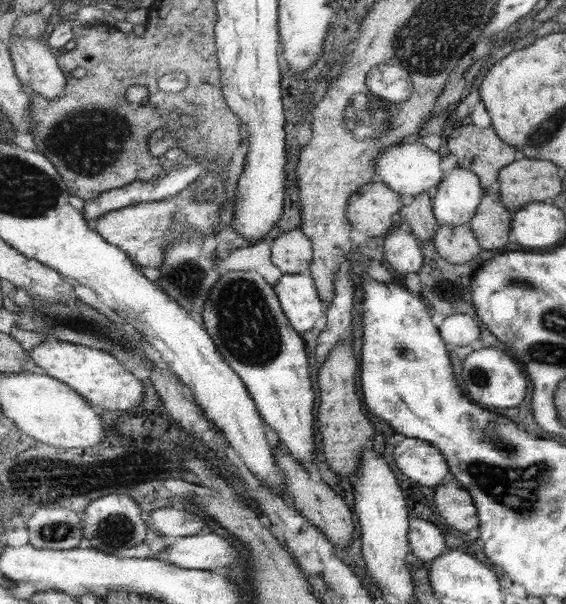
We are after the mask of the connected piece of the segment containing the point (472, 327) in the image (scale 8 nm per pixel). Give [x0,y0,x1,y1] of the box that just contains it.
[439,315,480,349]

